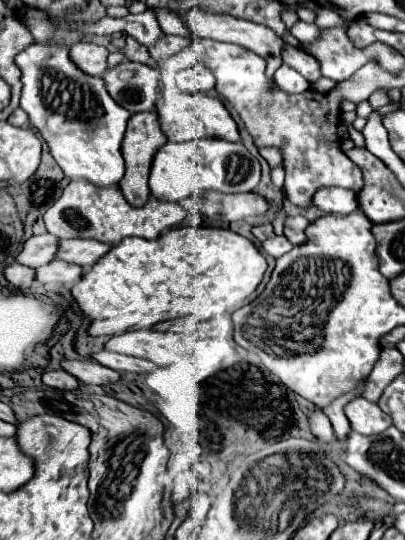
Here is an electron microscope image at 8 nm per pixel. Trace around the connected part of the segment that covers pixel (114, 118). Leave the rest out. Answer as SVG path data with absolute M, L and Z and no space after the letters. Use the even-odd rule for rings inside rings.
M34 43L26 51L16 55L16 65L22 69L22 83L24 83L20 107L28 113L32 127L36 127L44 137L44 141L48 143L50 153L60 165L60 169L64 171L64 175L68 179L82 179L82 181L94 183L96 187L118 185L124 175L122 139L124 139L130 113L108 95L102 81L90 75L86 77L80 69L74 67L66 47L58 47L58 45L42 47Z

